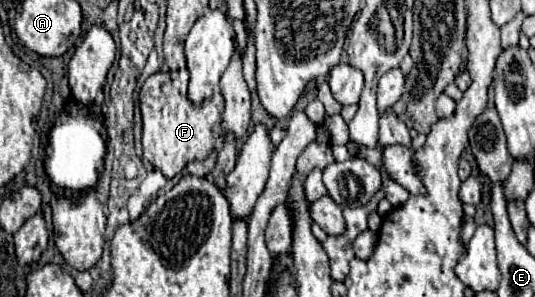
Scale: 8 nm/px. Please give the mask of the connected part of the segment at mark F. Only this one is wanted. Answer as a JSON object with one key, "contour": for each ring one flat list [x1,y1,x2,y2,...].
{"contour":[[185,68,152,74,141,88,143,156,167,178,179,174,193,160,205,160,221,136,221,112,225,102,221,92,215,92,213,98,197,106,187,98,188,83,189,72]]}

